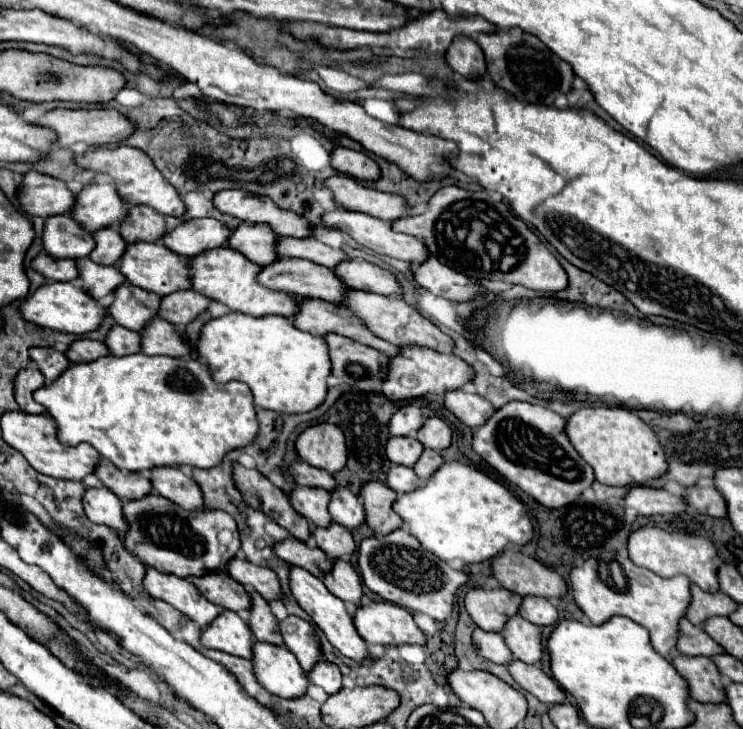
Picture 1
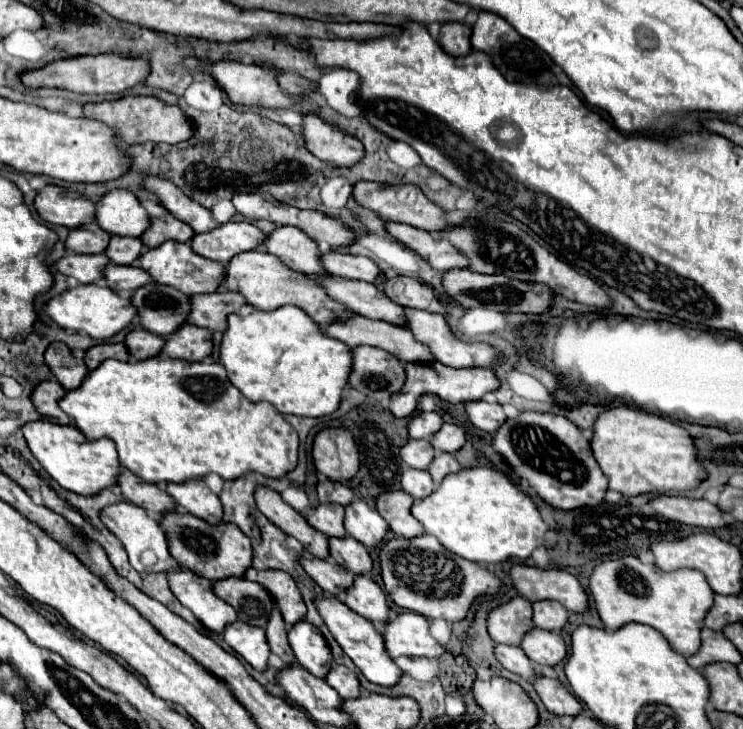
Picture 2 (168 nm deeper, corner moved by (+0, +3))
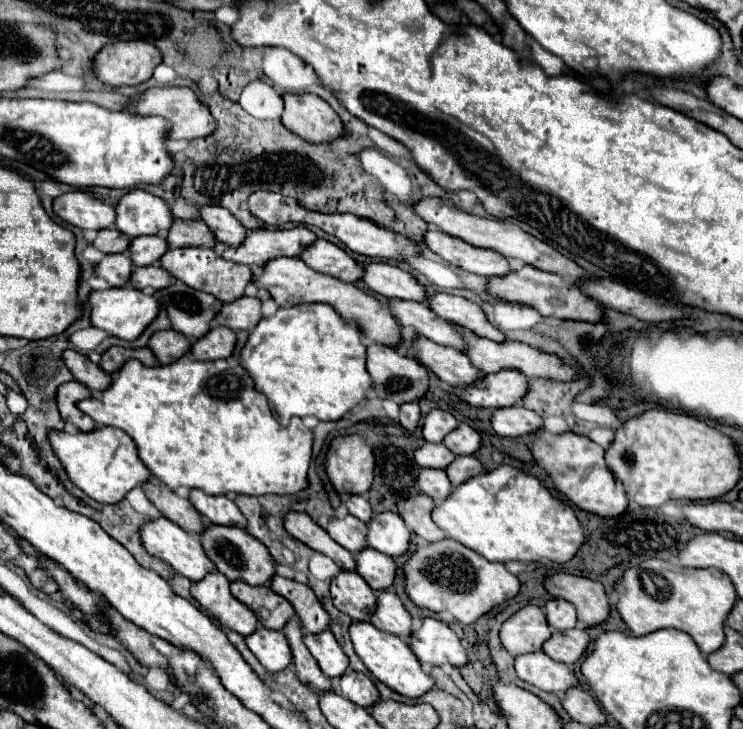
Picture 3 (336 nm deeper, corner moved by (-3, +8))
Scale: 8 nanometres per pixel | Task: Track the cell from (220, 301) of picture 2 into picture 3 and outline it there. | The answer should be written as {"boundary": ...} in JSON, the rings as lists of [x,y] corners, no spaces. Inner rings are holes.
{"boundary":[[[258,297],[236,299],[234,303],[224,303],[222,311],[216,315],[212,325],[224,325],[232,331],[252,331],[256,323],[262,319],[262,301]]]}

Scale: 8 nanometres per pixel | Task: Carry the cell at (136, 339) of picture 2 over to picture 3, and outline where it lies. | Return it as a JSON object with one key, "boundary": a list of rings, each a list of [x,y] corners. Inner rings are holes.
{"boundary":[[[166,329],[166,331],[158,331],[152,335],[148,347],[154,351],[156,359],[160,361],[160,365],[170,365],[176,359],[184,357],[186,353],[190,353],[192,341],[188,337],[184,337],[178,331]]]}

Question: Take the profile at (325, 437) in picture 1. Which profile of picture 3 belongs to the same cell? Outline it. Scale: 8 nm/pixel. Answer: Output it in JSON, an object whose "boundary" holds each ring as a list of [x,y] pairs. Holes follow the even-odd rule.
{"boundary":[[[360,435],[332,441],[326,457],[326,473],[338,493],[364,495],[374,481],[374,453]]]}

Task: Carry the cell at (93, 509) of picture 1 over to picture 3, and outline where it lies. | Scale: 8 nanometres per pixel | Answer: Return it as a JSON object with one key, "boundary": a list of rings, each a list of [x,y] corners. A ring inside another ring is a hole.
{"boundary":[[[160,517],[160,519],[152,519],[148,521],[144,527],[142,527],[142,543],[144,543],[144,549],[150,553],[150,555],[156,555],[160,559],[164,559],[166,563],[170,563],[174,567],[174,571],[182,573],[184,577],[188,577],[190,581],[202,581],[204,575],[208,575],[208,571],[214,571],[216,565],[208,559],[202,543],[200,543],[200,537],[198,535],[192,535],[184,529],[180,529],[176,523],[168,521],[166,517]]]}

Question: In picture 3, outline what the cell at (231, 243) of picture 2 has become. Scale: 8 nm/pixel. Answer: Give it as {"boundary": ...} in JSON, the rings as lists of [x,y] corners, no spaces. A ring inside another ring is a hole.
{"boundary":[[[294,227],[288,231],[256,229],[248,233],[248,239],[238,247],[224,247],[222,257],[242,265],[264,267],[278,257],[300,257],[308,243],[316,243],[316,235],[306,227]]]}

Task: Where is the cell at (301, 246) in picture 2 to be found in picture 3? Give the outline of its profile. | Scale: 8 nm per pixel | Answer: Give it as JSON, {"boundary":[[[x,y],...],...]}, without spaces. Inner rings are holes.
{"boundary":[[[318,239],[316,245],[310,245],[300,257],[314,271],[336,275],[336,279],[344,279],[346,283],[356,283],[364,277],[364,267],[360,263],[356,263],[344,249],[324,239]]]}

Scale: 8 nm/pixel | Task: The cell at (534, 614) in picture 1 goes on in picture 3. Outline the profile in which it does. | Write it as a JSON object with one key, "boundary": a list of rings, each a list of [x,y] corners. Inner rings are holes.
{"boundary":[[[550,599],[544,607],[546,619],[552,631],[566,631],[576,627],[576,607],[564,599]]]}

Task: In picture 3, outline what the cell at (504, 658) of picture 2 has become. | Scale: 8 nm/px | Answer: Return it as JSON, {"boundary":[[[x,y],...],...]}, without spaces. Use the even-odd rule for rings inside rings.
{"boundary":[[[544,651],[518,655],[516,673],[522,681],[526,681],[542,691],[558,693],[558,695],[560,693],[564,695],[568,689],[578,685],[574,671],[568,665],[550,659]]]}

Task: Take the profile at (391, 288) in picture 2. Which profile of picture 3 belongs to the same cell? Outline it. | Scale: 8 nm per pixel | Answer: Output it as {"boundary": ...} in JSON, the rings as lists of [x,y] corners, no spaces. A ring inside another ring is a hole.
{"boundary":[[[434,293],[432,303],[428,303],[428,307],[442,319],[456,323],[460,327],[466,327],[468,331],[472,331],[480,337],[492,339],[496,343],[506,341],[506,335],[502,331],[498,331],[494,325],[490,325],[484,311],[476,303],[472,303],[464,297],[454,297],[448,293]]]}

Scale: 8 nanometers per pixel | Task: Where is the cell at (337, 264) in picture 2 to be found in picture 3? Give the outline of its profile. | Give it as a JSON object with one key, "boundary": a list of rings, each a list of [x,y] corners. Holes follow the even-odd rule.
{"boundary":[[[370,263],[364,265],[366,273],[362,283],[388,299],[402,299],[402,301],[416,301],[428,303],[428,291],[424,285],[416,281],[416,277],[392,263]]]}

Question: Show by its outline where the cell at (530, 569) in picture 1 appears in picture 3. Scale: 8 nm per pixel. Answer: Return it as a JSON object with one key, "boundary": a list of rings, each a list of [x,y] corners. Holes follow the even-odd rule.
{"boundary":[[[558,573],[554,577],[548,577],[544,585],[552,597],[562,597],[574,603],[578,611],[578,621],[584,623],[586,629],[604,623],[610,615],[610,603],[606,591],[598,581]]]}

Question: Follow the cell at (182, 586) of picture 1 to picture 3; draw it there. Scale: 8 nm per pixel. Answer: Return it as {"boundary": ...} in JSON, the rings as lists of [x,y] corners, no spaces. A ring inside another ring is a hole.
{"boundary":[[[212,571],[206,575],[204,581],[192,583],[192,597],[224,627],[238,631],[244,637],[258,627],[254,611],[232,597],[230,581],[220,571]]]}

